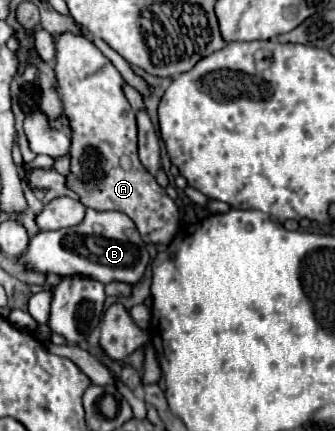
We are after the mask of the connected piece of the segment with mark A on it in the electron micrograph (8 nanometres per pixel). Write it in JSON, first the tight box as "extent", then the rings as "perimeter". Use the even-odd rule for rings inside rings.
{"extent":[55,32,181,244],"perimeter":[[[65,32],[57,38],[55,48],[59,96],[71,128],[71,170],[65,178],[67,188],[75,192],[75,176],[79,172],[83,186],[77,196],[83,206],[125,212],[135,222],[145,242],[169,244],[179,228],[181,212],[179,206],[167,196],[165,188],[155,182],[155,176],[151,176],[137,158],[135,112],[121,92],[121,74],[101,54],[101,50],[83,36]],[[123,156],[131,160],[133,168],[121,168]]]}

